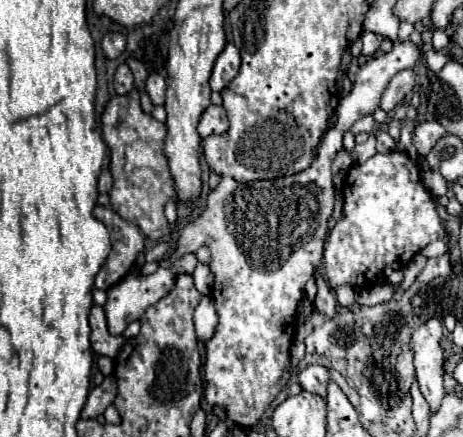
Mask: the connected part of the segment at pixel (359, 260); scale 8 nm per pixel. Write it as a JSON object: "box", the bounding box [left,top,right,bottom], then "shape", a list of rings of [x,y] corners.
{"box":[323,151,447,289],"shape":[[[403,151],[375,153],[365,163],[353,165],[345,177],[343,199],[343,217],[331,229],[323,257],[331,289],[339,285],[371,287],[377,275],[393,261],[407,265],[433,239],[447,237],[431,193],[421,183],[417,165]]]}

